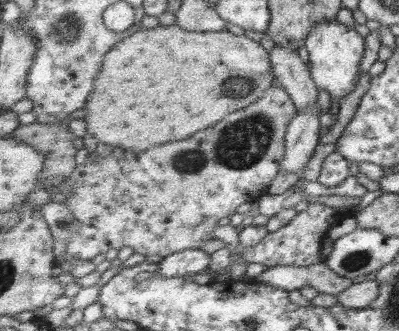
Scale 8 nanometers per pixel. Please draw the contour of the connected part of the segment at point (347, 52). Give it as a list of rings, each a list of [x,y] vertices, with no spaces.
[[[338,19],[318,23],[308,35],[307,50],[311,56],[313,78],[331,98],[341,102],[358,90],[362,78],[362,62],[366,58],[367,39],[356,29],[350,28]]]

